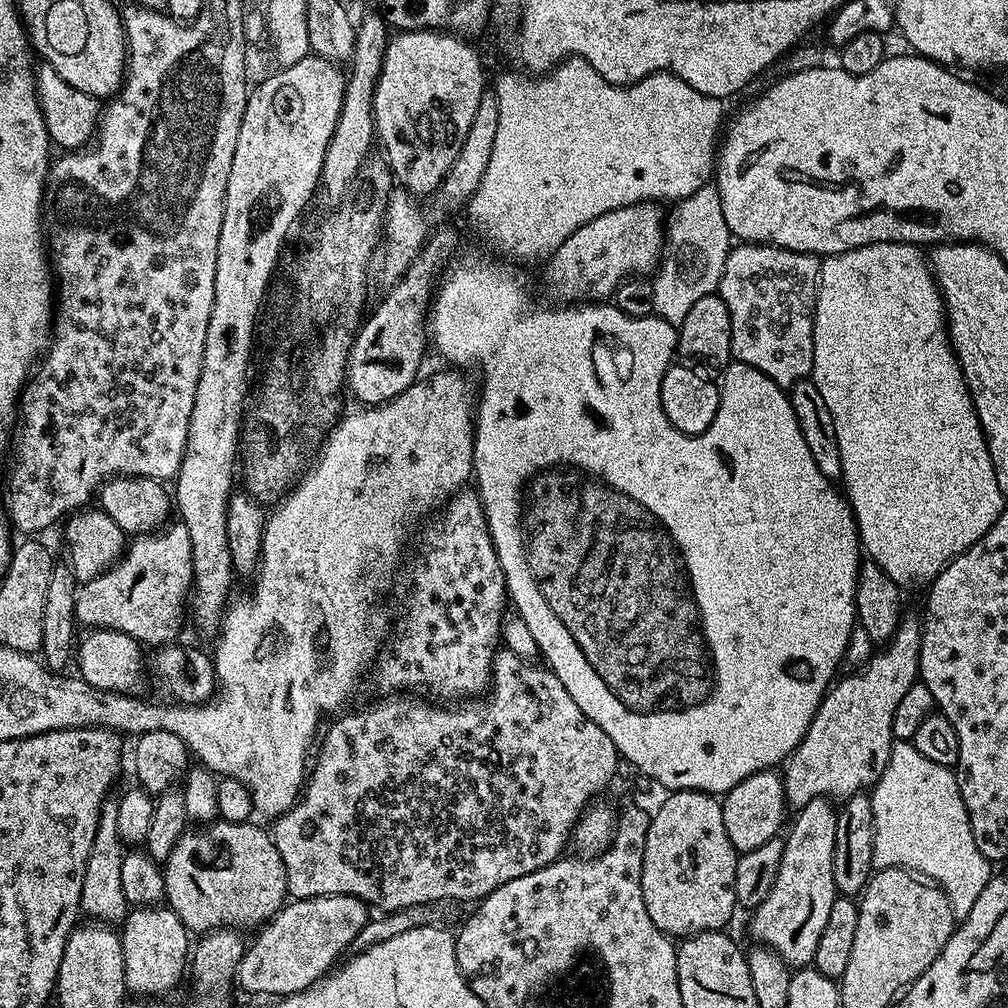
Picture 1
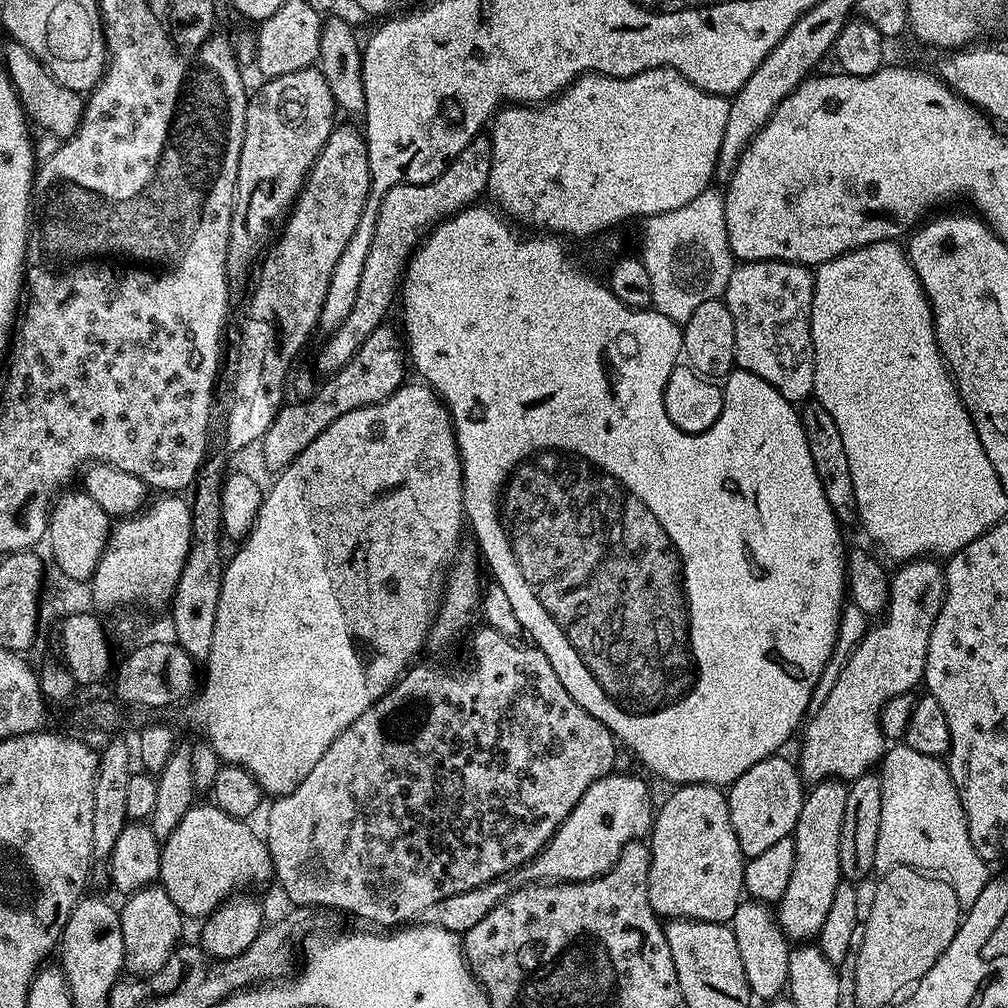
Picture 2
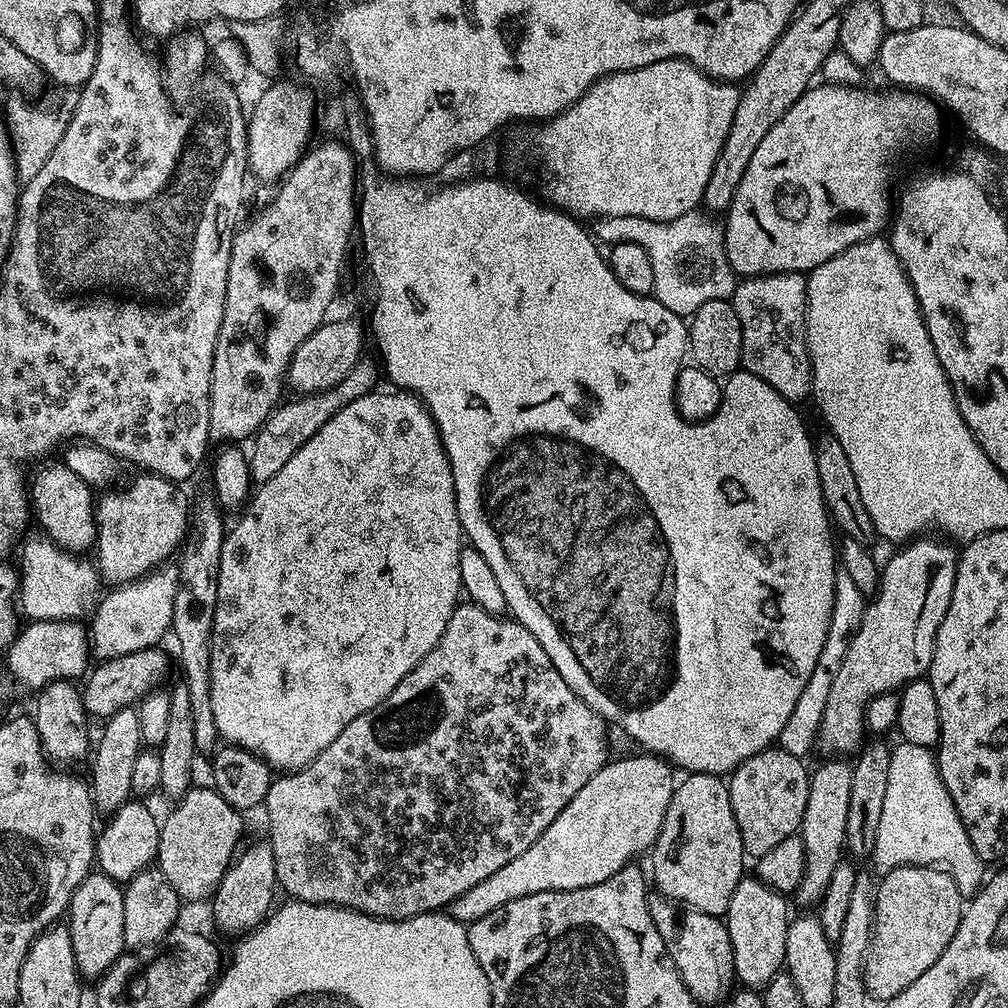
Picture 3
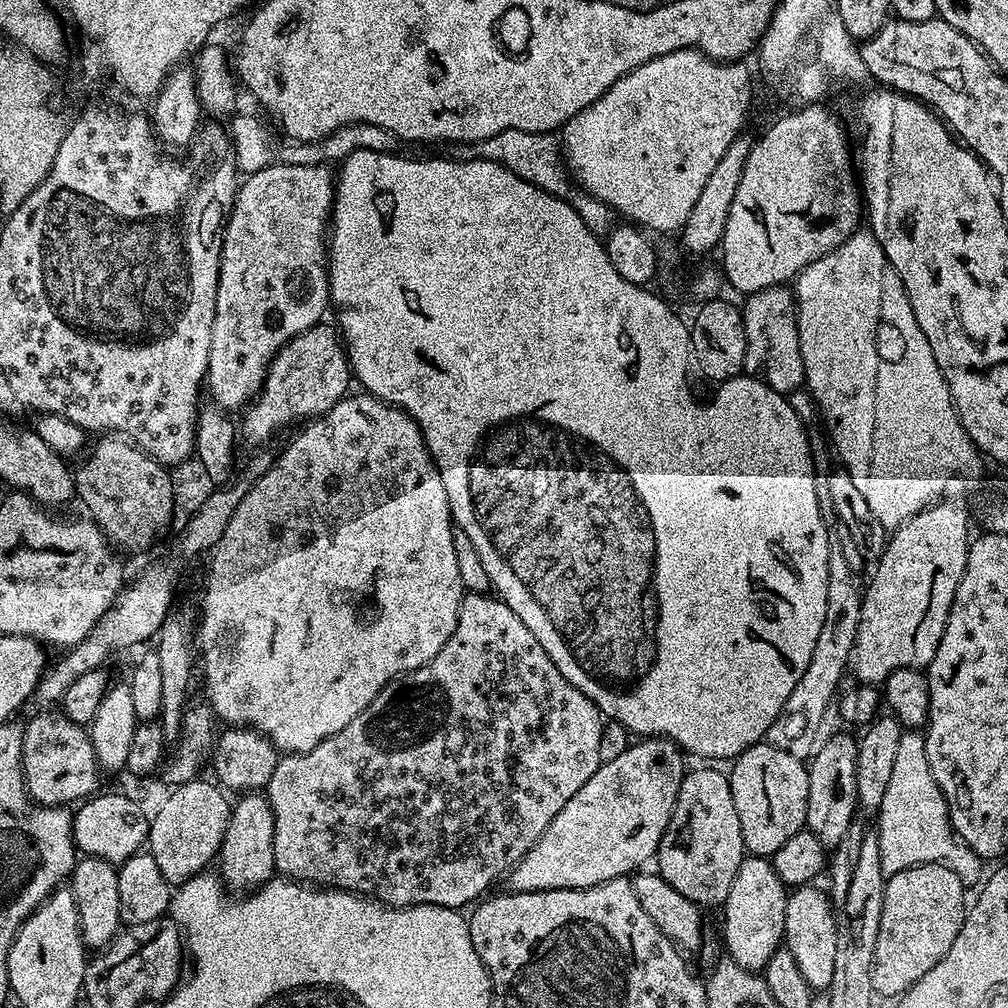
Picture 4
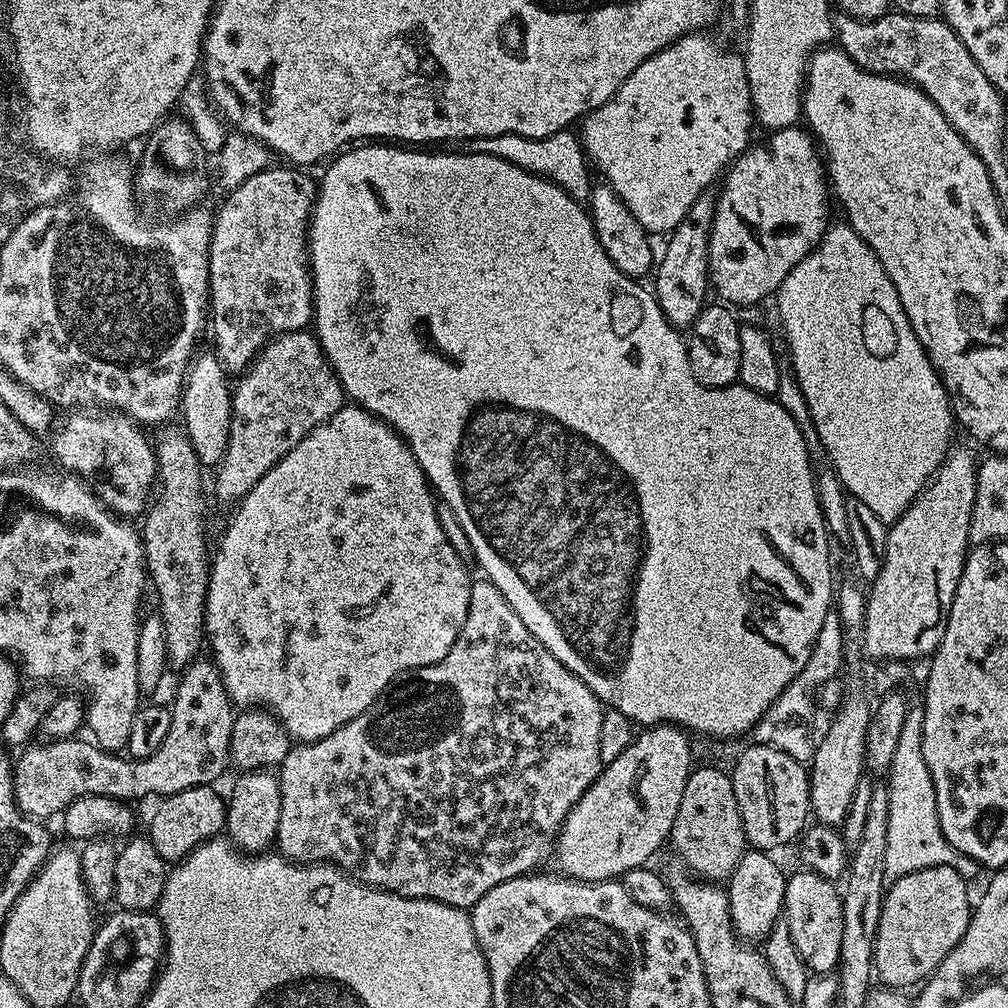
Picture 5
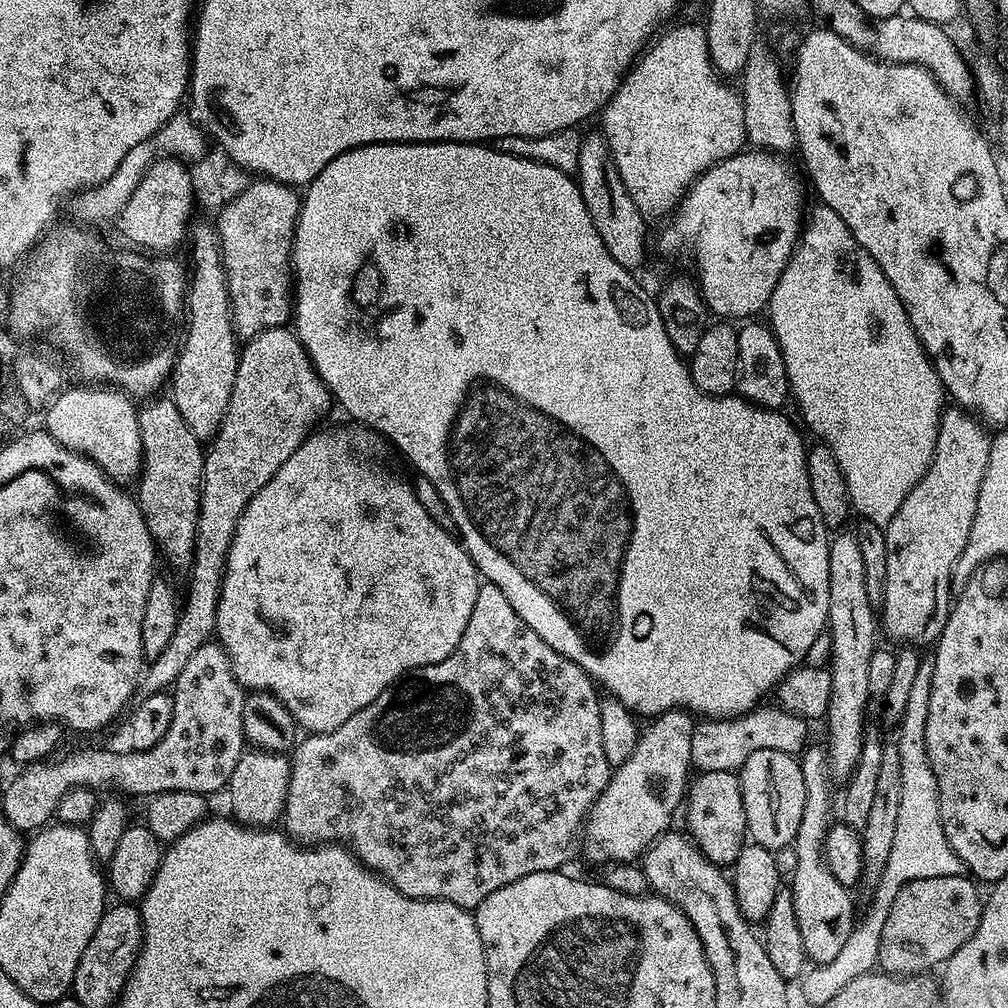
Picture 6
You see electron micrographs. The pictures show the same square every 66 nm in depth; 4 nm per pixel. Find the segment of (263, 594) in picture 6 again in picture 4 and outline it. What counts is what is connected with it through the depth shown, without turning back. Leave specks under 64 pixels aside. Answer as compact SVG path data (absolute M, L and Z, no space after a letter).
M349 394L345 396L326 415L315 417L299 429L301 432L285 446L284 453L273 459L272 465L261 477L253 479L252 489L246 494L242 502L238 503L237 512L230 518L226 530L222 533L222 538L218 540L215 548L211 549L210 552L212 569L208 572L208 585L204 588L204 617L201 620L199 617L198 620L198 648L202 653L202 666L204 662L204 676L208 679L209 703L217 717L225 725L247 726L256 729L257 732L263 732L284 754L299 754L314 750L314 746L318 746L318 742L338 734L338 730L342 730L342 726L354 722L354 718L358 718L358 714L362 714L362 710L366 710L366 706L370 706L370 702L374 702L376 695L391 680L404 675L405 672L413 672L416 668L422 667L423 664L428 664L430 658L434 658L434 654L438 654L438 650L442 650L442 646L446 646L450 634L454 634L454 626L458 622L458 610L462 606L462 598L466 591L462 582L462 574L458 574L458 557L454 555L454 538L452 537L454 521L450 502L446 498L446 486L442 486L442 474L436 468L436 463L424 445L424 435L420 433L420 428L416 425L415 420L404 409L395 408L392 404L387 404L385 400L379 400L376 396L359 395Z

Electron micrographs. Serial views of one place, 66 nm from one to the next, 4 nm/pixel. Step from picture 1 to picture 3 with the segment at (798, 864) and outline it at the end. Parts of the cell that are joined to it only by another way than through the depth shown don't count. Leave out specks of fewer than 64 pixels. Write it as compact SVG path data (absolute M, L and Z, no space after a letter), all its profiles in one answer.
M828 758L825 764L811 769L808 777L806 810L802 814L799 835L808 847L808 865L802 874L798 897L804 904L819 905L824 891L830 886L830 874L834 866L842 863L846 852L846 817L850 811L850 780L852 764L844 758Z

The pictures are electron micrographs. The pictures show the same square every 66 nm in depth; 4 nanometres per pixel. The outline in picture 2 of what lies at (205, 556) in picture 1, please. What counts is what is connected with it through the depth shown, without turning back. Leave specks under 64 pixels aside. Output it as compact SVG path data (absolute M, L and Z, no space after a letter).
M319 67L294 70L293 73L282 74L281 77L265 79L262 84L264 85L256 93L251 93L248 102L242 154L238 158L238 182L228 246L228 275L233 281L242 279L247 274L248 267L257 263L270 237L281 227L282 221L296 202L305 176L314 166L326 138L330 138L334 121L337 119L335 116L338 115L335 99L331 96L327 80Z

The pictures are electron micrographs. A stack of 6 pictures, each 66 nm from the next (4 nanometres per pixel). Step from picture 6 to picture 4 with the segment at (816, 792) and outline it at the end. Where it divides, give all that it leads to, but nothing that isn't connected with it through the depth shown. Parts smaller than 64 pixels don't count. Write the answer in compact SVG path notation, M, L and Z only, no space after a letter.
M800 886L795 889L789 895L788 901L786 902L786 926L784 927L784 938L783 943L788 948L790 954L794 956L794 961L798 964L798 969L801 970L802 977L806 980L812 990L826 990L830 986L831 978L833 977L834 969L834 953L837 950L837 937L836 937L836 928L838 916L834 911L834 905L827 893L827 891L821 890L820 892L816 889L816 886Z

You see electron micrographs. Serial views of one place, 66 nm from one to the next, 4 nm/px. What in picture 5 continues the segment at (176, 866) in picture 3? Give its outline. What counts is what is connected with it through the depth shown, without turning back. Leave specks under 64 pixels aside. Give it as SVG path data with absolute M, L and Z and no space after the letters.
M198 786L190 790L182 790L173 796L165 796L159 801L156 813L148 824L146 835L154 842L154 850L166 862L179 862L191 852L196 851L199 844L210 838L216 838L226 828L226 800L216 793L212 786Z

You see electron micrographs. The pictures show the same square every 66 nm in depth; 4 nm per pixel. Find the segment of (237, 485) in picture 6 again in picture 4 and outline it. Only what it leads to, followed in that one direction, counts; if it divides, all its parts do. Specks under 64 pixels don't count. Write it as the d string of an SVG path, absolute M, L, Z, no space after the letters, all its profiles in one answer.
M319 322L298 334L293 340L285 342L272 360L265 376L264 385L260 393L247 407L243 409L244 424L242 420L242 436L256 446L264 446L275 432L288 428L291 424L299 425L301 422L311 421L317 416L324 416L337 402L349 395L348 383L353 383L352 366L348 362L346 345L335 327L327 328L324 322Z

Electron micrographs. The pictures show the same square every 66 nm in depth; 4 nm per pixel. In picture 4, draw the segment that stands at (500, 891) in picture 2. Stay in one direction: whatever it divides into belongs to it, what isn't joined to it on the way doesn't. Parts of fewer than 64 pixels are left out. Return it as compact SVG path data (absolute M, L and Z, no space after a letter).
M647 737L634 743L614 759L603 761L598 771L554 814L542 838L507 873L509 892L545 892L559 888L589 888L604 881L637 871L646 860L651 861L660 847L662 834L669 824L684 778L683 751L672 740Z

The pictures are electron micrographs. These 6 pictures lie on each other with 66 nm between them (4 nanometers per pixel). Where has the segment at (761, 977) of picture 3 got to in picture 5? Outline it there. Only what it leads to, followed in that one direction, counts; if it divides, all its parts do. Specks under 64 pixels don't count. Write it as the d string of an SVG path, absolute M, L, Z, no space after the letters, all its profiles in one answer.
M745 851L738 866L734 866L734 874L726 881L730 918L734 922L734 931L745 942L763 941L770 935L772 928L782 916L786 872L783 872L771 860L772 858L767 852Z

